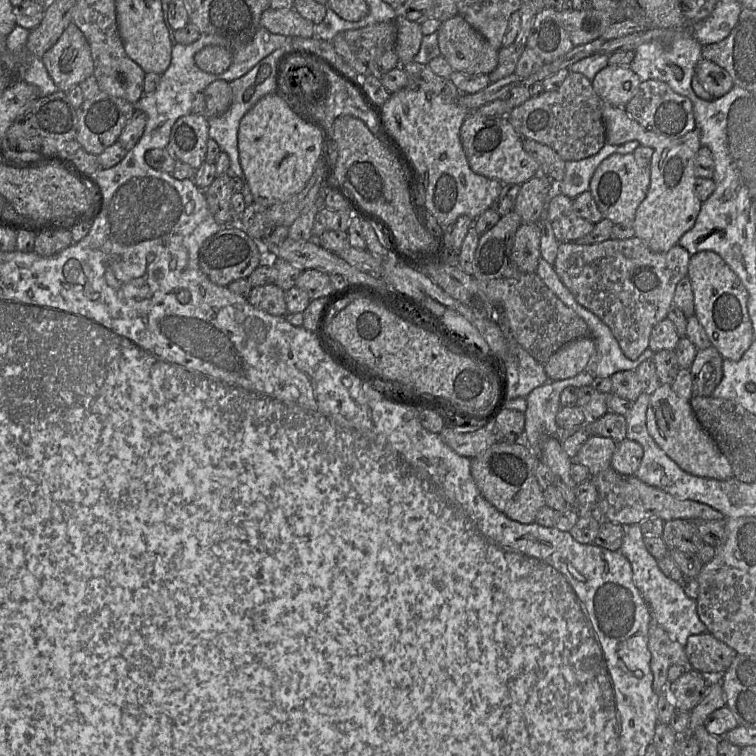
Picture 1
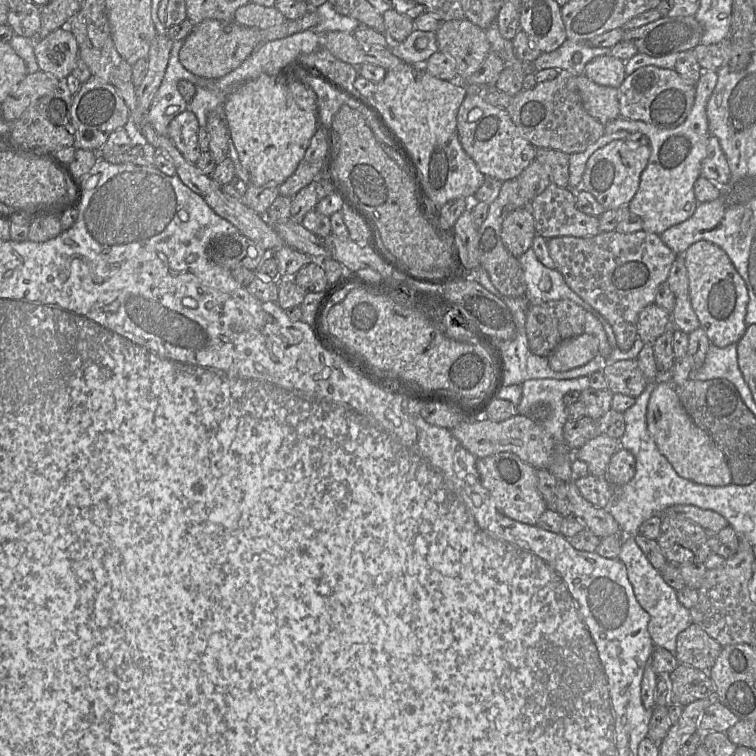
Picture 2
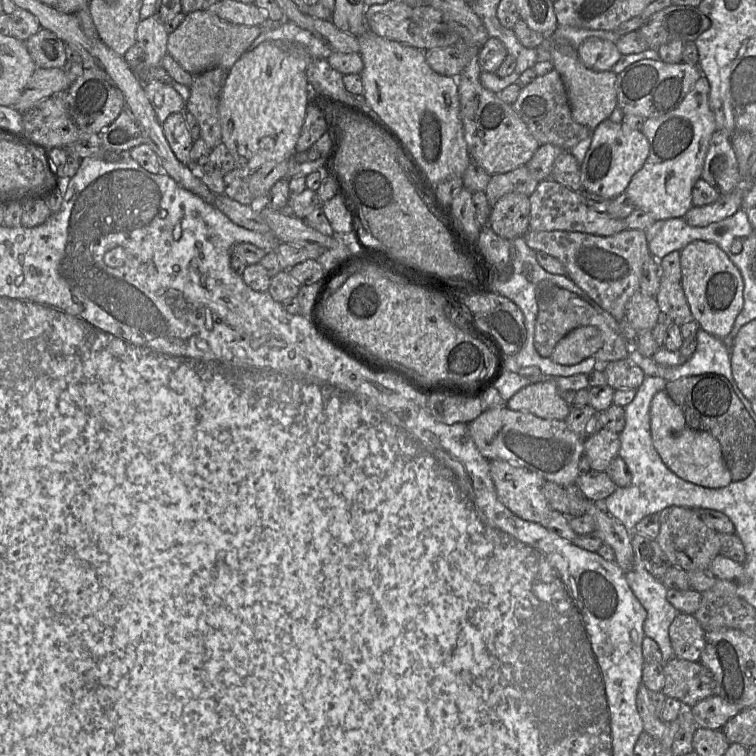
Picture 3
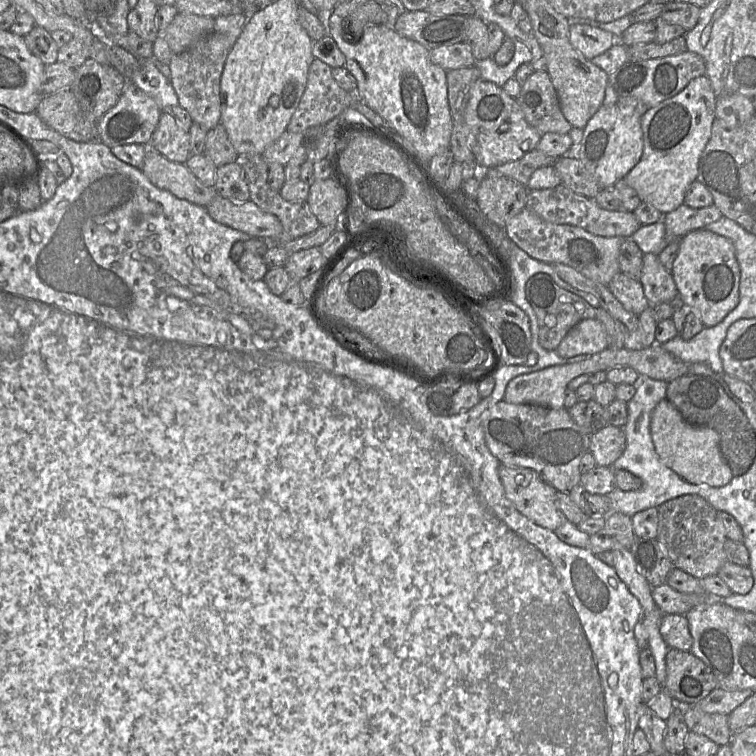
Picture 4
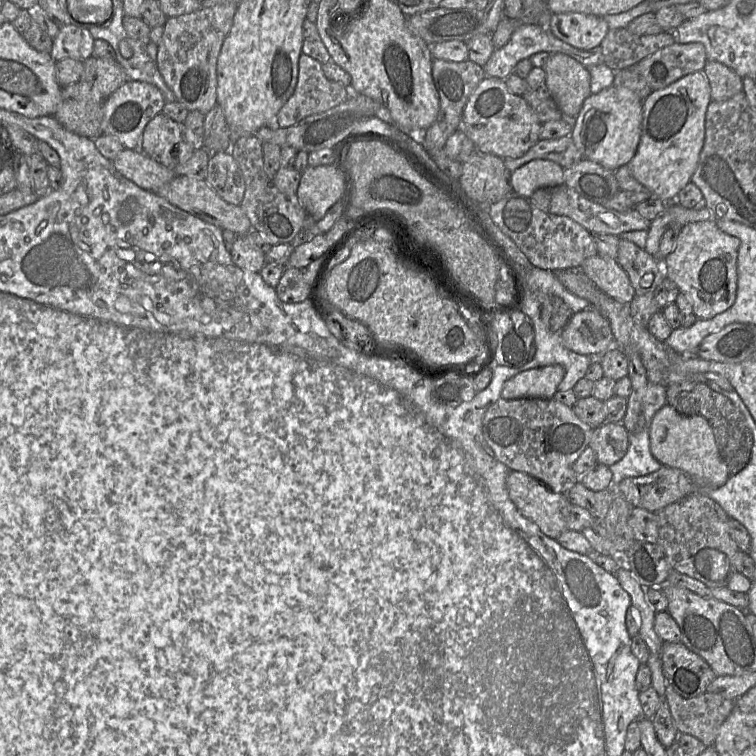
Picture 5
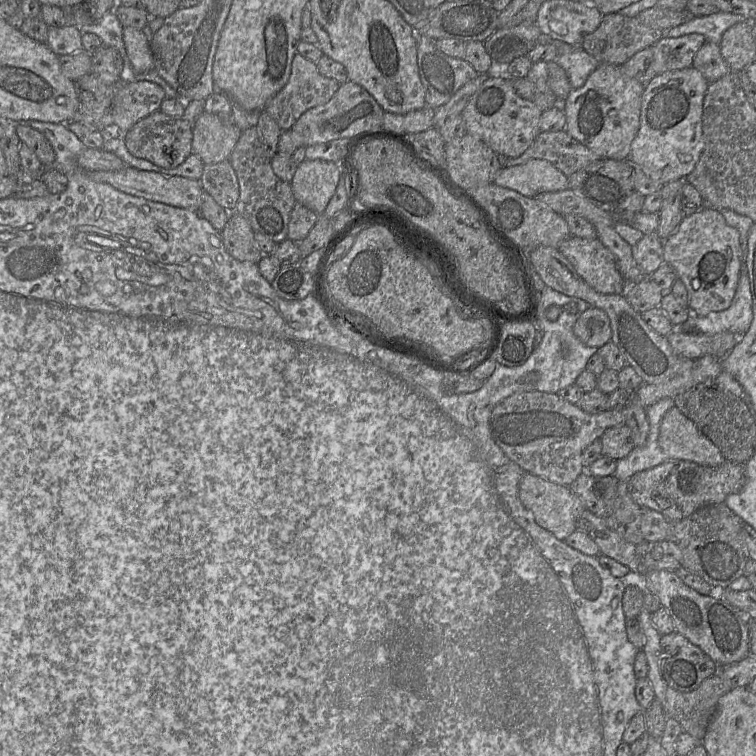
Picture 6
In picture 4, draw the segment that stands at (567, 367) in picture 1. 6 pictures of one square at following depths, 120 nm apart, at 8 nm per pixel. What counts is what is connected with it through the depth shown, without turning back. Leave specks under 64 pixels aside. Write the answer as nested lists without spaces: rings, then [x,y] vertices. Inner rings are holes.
[[[583,319],[574,325],[556,348],[563,358],[593,355],[608,347],[605,326],[597,319]]]

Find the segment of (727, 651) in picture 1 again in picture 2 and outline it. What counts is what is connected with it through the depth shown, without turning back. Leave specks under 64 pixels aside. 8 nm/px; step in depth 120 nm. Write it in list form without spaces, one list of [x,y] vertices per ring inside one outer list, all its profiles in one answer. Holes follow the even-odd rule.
[[[697,624],[680,632],[676,640],[675,657],[680,664],[709,671],[722,651],[722,646]]]

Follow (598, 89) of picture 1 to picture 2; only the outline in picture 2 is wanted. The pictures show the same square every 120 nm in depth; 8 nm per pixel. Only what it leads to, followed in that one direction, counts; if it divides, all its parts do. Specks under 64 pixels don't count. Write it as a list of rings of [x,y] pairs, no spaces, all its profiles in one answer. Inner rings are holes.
[[[611,55],[598,56],[585,66],[585,75],[601,86],[619,88],[625,77],[625,64]]]

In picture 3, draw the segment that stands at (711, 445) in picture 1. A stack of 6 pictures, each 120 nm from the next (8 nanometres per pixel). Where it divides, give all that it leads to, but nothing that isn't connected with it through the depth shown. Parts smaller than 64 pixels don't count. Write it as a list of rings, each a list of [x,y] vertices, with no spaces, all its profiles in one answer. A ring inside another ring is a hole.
[[[666,390],[659,391],[652,399],[650,430],[654,448],[664,464],[679,478],[707,488],[723,488],[730,484],[731,473],[718,440],[708,432],[691,429],[682,410]]]

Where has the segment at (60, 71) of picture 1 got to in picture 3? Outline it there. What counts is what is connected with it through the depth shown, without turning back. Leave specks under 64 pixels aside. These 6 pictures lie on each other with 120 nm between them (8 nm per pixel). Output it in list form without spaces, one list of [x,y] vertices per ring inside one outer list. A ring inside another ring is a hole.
[[[41,28],[25,43],[37,67],[62,69],[67,62],[65,43],[47,29]]]

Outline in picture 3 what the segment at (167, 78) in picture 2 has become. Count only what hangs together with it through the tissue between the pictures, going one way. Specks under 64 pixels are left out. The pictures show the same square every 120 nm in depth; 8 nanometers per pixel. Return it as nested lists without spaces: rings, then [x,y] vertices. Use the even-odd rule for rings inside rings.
[[[155,80],[143,88],[161,124],[170,114],[184,111],[185,102],[171,85]]]

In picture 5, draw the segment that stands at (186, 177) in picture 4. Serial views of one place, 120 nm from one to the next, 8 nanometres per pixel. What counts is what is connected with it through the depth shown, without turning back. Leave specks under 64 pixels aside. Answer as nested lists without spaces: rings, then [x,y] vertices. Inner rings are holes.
[[[125,148],[111,161],[116,170],[124,177],[154,193],[177,176],[173,169],[163,166],[134,149]]]

